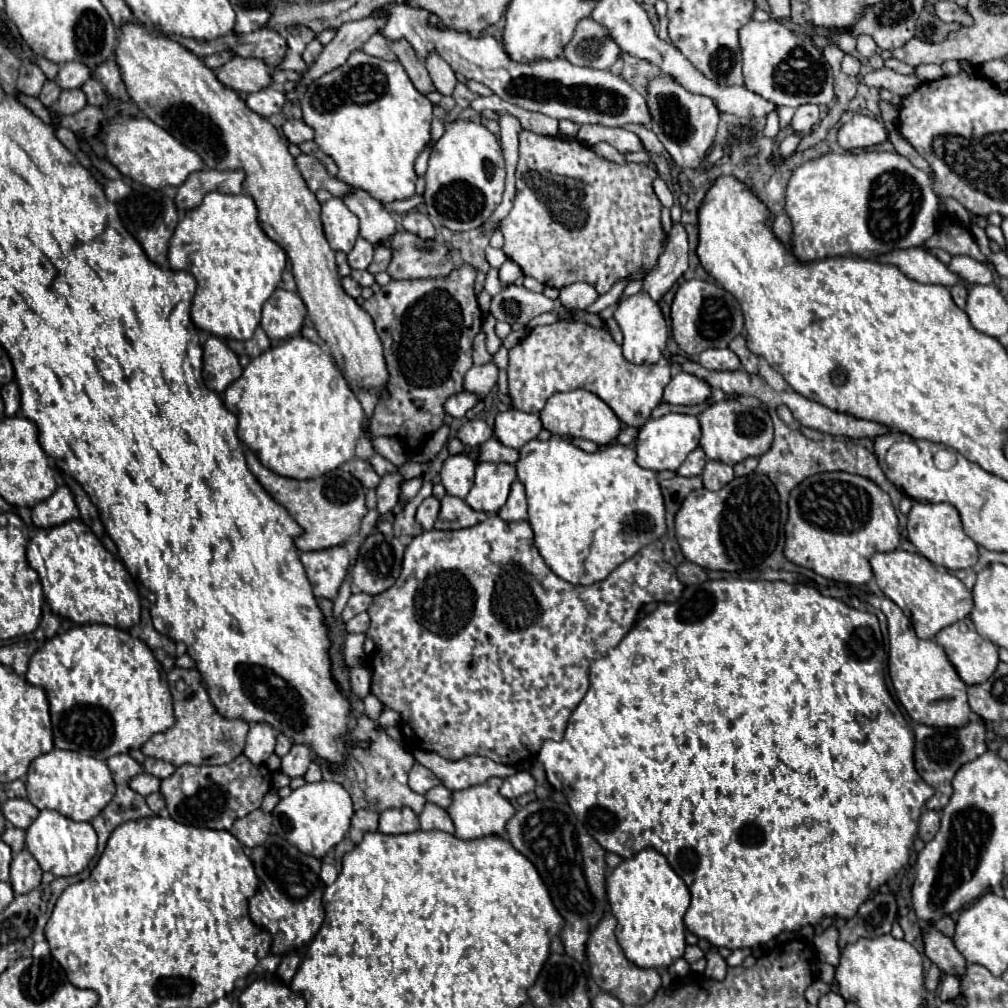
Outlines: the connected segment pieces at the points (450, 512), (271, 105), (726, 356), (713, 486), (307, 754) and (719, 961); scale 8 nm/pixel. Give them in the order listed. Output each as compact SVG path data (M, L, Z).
M444 496L440 500L440 514L434 524L436 530L460 530L460 528L470 528L476 526L478 522L486 520L488 516L484 512L472 510L464 500L456 496Z
M272 86L250 94L248 100L246 100L248 108L252 108L256 114L260 114L264 118L268 118L272 114L278 114L282 110L284 102L286 102L286 94L280 92L280 90L274 90Z
M728 348L704 350L698 356L698 364L702 364L706 370L712 370L712 372L726 372L726 370L734 372L734 370L742 368L738 356L732 350L728 350Z
M714 460L706 462L706 468L702 472L702 482L708 490L720 490L722 486L726 486L732 480L734 480L732 466L728 466L724 462L714 462Z
M292 746L290 752L282 758L282 768L280 772L286 774L288 778L298 778L304 776L308 766L312 762L312 752L308 750L308 746Z
M712 948L712 950L706 954L706 958L708 958L708 964L706 964L704 976L706 976L706 978L712 978L712 980L724 980L726 970L728 970L726 960L716 952L716 948Z

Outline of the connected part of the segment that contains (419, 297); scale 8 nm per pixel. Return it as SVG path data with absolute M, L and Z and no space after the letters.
M460 264L448 276L440 278L414 278L414 280L390 280L382 286L362 308L372 316L376 332L384 346L386 368L390 372L388 384L378 398L372 416L374 436L400 438L412 454L420 452L426 440L444 424L444 402L448 396L464 390L464 374L472 368L472 340L482 328L482 312L476 302L474 282L478 270L470 264Z

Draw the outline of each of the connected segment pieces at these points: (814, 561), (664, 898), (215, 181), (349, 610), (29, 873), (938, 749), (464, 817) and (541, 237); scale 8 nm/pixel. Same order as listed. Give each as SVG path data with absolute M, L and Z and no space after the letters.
M846 472L814 474L812 478L806 478L796 490L792 490L788 508L790 514L786 522L784 556L796 566L814 570L826 580L862 586L872 578L870 556L876 552L892 552L900 544L896 510L888 494L884 494L884 490L880 490L874 482L868 482L868 478L860 478Z
M646 848L634 854L632 858L622 860L606 878L606 894L610 902L612 916L618 920L616 924L616 938L626 954L626 958L640 966L640 968L666 968L670 966L676 958L682 958L686 940L684 940L684 914L690 906L690 892L684 884L684 880L668 866L666 858L654 850Z
M200 170L186 178L174 198L180 210L194 210L208 192L242 194L242 170Z
M352 594L341 615L341 620L348 622L348 620L354 618L356 614L364 612L364 610L370 606L370 602L372 602L372 596L370 596L370 594Z
M26 848L18 852L12 860L12 870L10 870L12 890L16 894L28 894L40 884L40 878L42 878L42 870L36 858L32 858L32 854Z
M968 722L962 728L932 728L926 724L916 724L914 734L916 734L916 748L914 748L914 762L920 778L928 782L934 788L934 796L926 802L928 810L940 812L950 796L952 796L952 778L958 772L960 766L966 762L976 760L986 752L986 730L988 726L984 722Z
M490 778L488 782L480 786L472 786L466 790L458 790L452 796L452 806L448 808L448 814L454 820L456 826L456 836L462 840L474 840L474 838L484 838L484 836L504 836L506 834L506 822L514 816L516 808L500 796L498 788L502 786L501 778Z
M522 130L520 160L516 166L516 200L512 212L498 226L504 236L502 250L526 276L552 288L586 282L596 286L598 294L604 294L620 278L632 276L640 280L642 270L650 270L664 252L664 232L660 224L662 204L652 190L652 180L656 176L658 172L646 164L628 162L620 166L608 162L576 138L542 136Z

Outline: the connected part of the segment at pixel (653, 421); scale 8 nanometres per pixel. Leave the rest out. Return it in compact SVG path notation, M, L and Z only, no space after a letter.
M670 412L670 414L660 416L660 418L650 418L640 428L640 434L636 440L636 452L638 452L636 462L642 468L654 470L654 472L676 470L686 460L686 456L698 446L698 440L700 440L700 424L698 424L696 416Z

